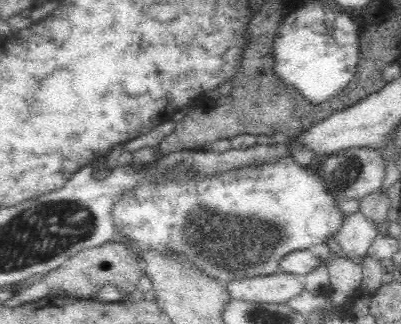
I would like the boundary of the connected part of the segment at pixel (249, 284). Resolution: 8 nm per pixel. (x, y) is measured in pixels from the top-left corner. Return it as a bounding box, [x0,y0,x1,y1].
[226,271,305,304]

